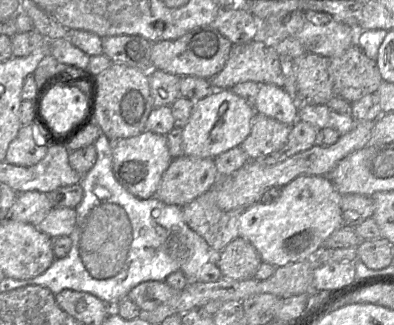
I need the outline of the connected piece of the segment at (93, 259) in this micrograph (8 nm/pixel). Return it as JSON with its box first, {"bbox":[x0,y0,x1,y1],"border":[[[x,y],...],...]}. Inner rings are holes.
{"bbox":[29,133,210,302],"border":[[[101,133],[94,143],[97,160],[83,175],[81,186],[84,196],[76,210],[76,224],[69,235],[72,245],[63,258],[55,258],[51,266],[39,276],[29,279],[29,284],[48,288],[53,294],[64,289],[87,292],[104,302],[119,302],[141,282],[165,281],[171,273],[181,270],[188,283],[198,281],[198,271],[210,259],[210,246],[191,229],[184,220],[182,206],[166,204],[155,196],[140,199],[130,193],[116,179],[112,168],[113,141]]]}

